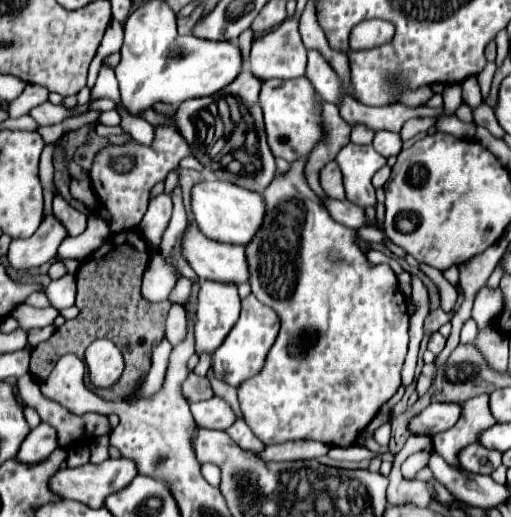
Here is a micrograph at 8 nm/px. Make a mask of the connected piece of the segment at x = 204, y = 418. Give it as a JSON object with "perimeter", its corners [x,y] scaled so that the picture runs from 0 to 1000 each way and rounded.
{"perimeter":[[[417,768],[393,779],[374,779],[374,803],[389,826],[432,830],[432,834],[452,826],[452,818],[460,818],[464,810],[460,795],[432,768]]]}

